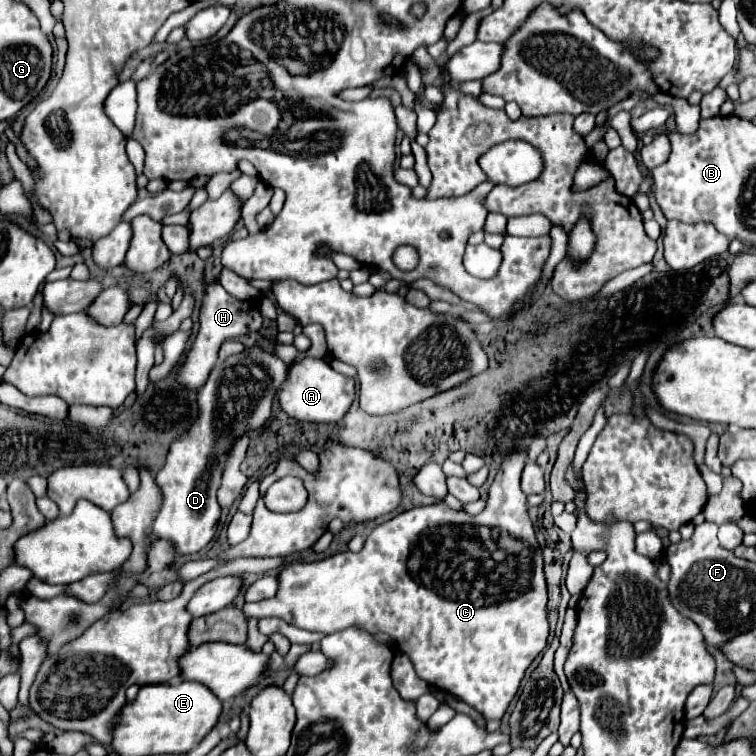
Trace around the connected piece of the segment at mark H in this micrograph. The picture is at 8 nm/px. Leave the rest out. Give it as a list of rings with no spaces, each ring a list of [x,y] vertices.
[[[210,283],[206,289],[206,297],[202,301],[200,309],[200,331],[196,335],[194,347],[186,361],[178,369],[178,381],[182,385],[188,385],[188,389],[198,389],[206,383],[214,363],[218,361],[218,349],[226,339],[234,339],[252,331],[258,331],[262,325],[262,315],[258,313],[258,303],[256,301],[240,301],[224,291],[220,283]]]

